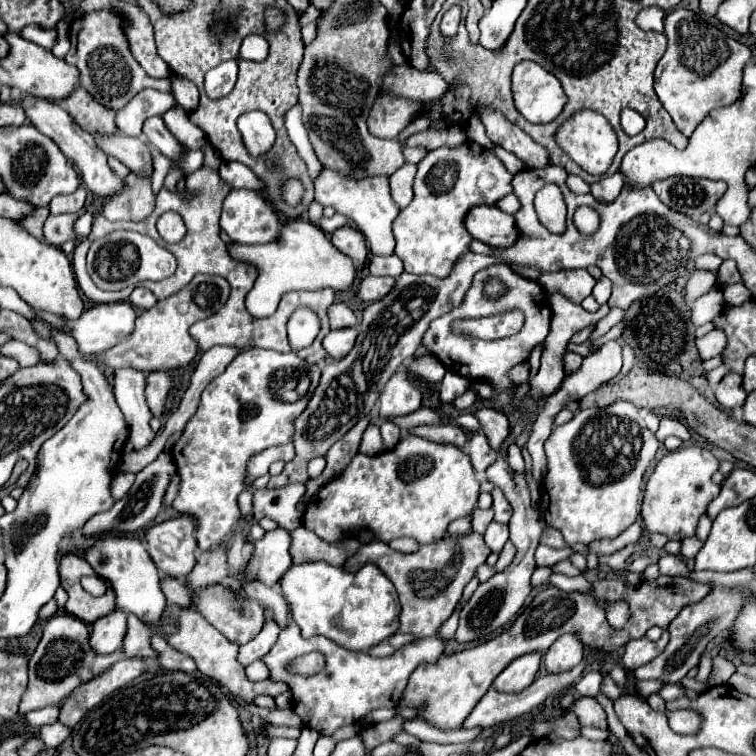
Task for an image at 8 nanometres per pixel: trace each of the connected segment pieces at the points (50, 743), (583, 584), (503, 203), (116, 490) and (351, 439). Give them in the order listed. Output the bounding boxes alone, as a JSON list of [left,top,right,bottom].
[[39,723,71,747],[549,573,589,591],[497,195,519,215],[111,473,135,501],[307,417,369,497]]

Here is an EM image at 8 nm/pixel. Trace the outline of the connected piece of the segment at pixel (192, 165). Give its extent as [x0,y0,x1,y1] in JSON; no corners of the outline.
[183,150,204,177]

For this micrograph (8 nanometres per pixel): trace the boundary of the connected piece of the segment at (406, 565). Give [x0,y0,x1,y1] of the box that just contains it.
[343,533,489,637]

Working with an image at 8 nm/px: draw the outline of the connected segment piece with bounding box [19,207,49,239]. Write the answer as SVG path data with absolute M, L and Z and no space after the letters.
M39 207L37 211L33 211L27 219L23 219L23 221L19 221L19 223L21 223L23 227L27 227L37 239L41 239L41 237L43 237L43 223L45 223L47 215L49 215L47 207Z

